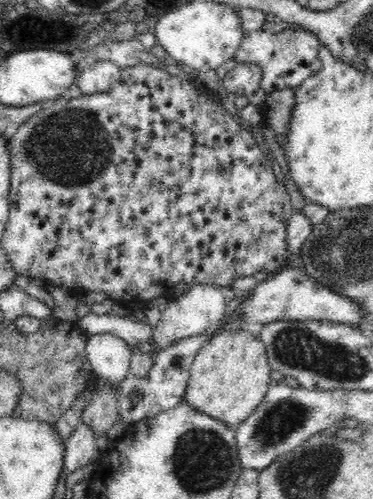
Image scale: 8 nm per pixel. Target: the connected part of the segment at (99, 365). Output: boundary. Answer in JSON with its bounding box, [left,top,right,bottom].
[85,334,132,380]

